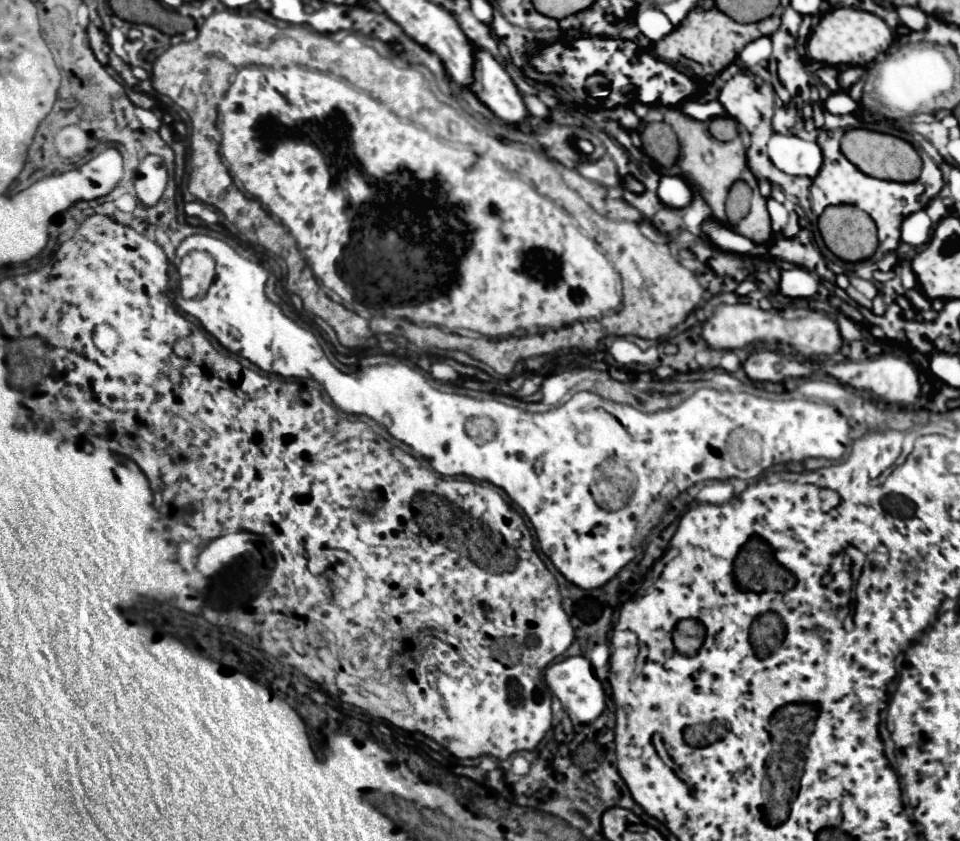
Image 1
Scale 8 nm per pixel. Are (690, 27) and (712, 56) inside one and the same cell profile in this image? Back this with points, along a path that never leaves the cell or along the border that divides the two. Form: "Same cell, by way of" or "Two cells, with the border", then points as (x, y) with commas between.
Same cell, by way of (698, 43)

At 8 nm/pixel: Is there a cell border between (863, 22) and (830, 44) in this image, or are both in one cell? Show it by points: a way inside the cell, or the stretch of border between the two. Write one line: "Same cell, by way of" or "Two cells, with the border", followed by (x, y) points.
Same cell, by way of (846, 33)

